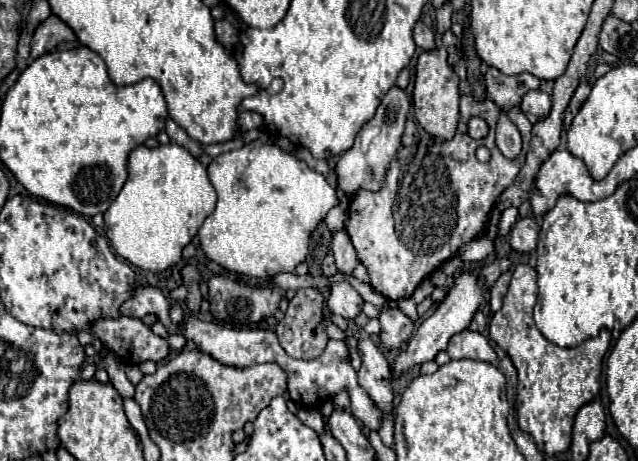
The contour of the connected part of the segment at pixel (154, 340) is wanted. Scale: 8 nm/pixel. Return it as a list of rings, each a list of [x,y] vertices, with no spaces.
[[[102,319],[92,325],[90,333],[96,335],[124,363],[142,363],[148,359],[160,363],[168,355],[166,339],[154,335],[140,319]]]

